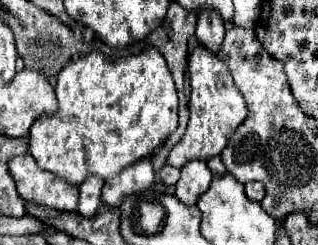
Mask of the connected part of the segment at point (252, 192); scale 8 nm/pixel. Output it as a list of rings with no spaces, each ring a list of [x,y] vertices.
[[[246,182],[246,196],[254,202],[260,202],[264,198],[264,186],[260,182]]]

